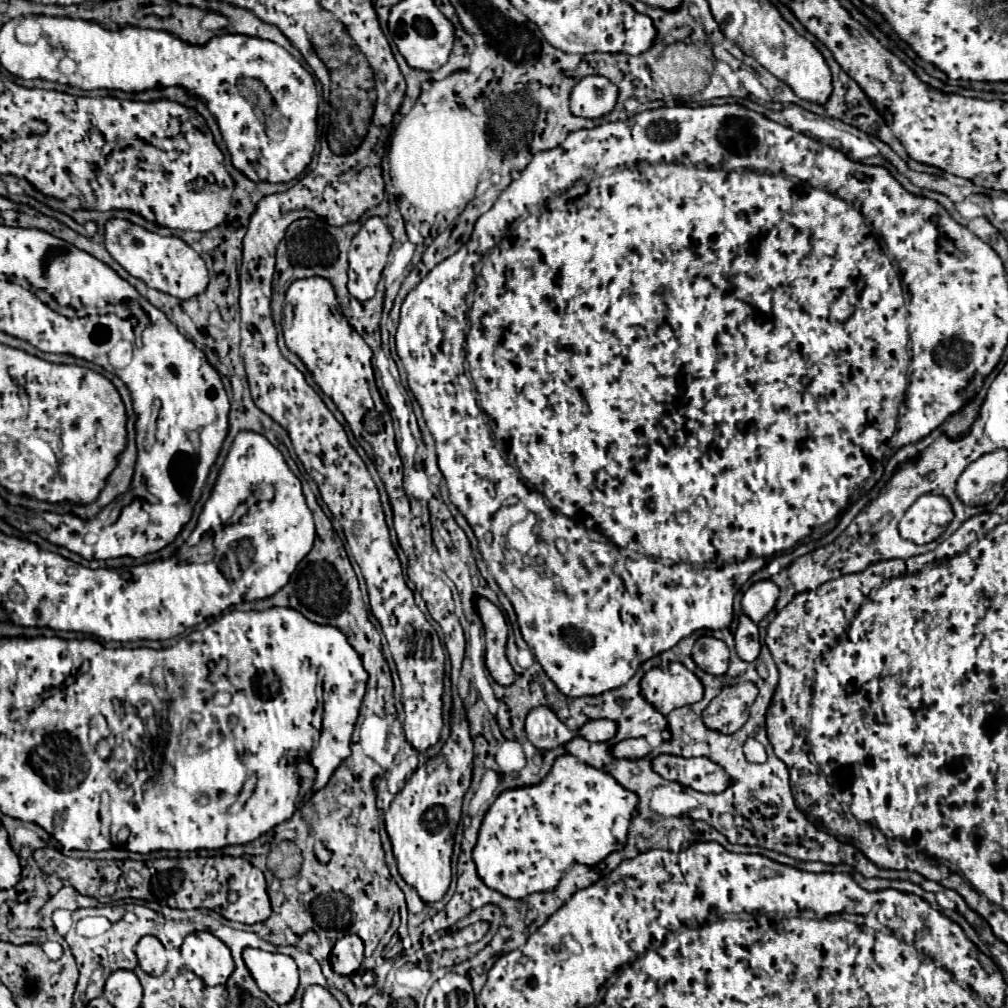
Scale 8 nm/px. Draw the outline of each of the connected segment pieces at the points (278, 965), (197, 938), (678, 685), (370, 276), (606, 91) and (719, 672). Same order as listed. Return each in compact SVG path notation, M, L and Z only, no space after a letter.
M245 948L243 960L259 990L263 990L277 1004L285 1004L293 998L299 976L297 964L291 956L273 954L257 948Z
M193 932L181 944L185 966L203 978L205 984L225 984L235 964L229 948L211 932Z
M681 662L651 668L641 680L641 692L661 714L691 706L703 698L701 680Z
M377 216L369 218L355 234L351 248L347 248L349 271L347 288L355 300L365 302L375 296L375 288L381 278L381 270L387 262L391 242L393 242L391 232Z
M581 78L571 92L571 114L581 118L601 118L613 110L617 88L607 78Z
M701 636L693 646L691 658L701 670L713 676L723 676L729 666L729 648L725 646L725 642L713 636Z

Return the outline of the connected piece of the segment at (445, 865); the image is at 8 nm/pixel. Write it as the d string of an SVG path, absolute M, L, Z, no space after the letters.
M469 736L469 750L467 746L457 746L453 742L445 742L441 748L441 754L435 758L429 758L423 766L419 766L413 776L407 780L405 788L395 796L391 802L389 812L385 814L385 828L389 832L393 854L397 858L399 874L403 880L417 890L423 902L437 902L445 896L449 884L451 884L451 854L453 854L453 838L457 824L461 820L461 806L463 796L471 786L471 774L473 774L473 742Z

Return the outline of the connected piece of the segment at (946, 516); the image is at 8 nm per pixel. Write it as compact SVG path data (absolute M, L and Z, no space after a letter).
M921 496L901 518L899 534L915 544L937 540L953 520L951 504L943 496Z

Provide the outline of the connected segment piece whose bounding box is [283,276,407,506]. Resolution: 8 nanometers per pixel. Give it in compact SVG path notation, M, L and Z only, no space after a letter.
M303 278L295 280L285 298L283 306L283 336L291 352L295 352L307 370L313 374L317 386L331 396L335 406L345 416L355 440L375 462L375 468L389 492L391 504L397 506L397 500L407 500L403 492L403 464L397 452L395 433L391 416L379 414L375 410L370 393L371 375L374 375L371 362L373 353L365 340L349 326L343 316L341 300L336 297L331 282L325 278Z

